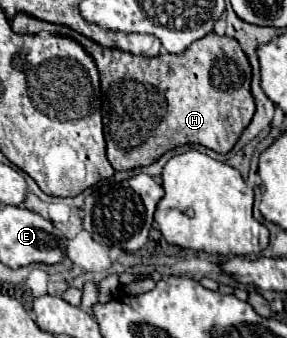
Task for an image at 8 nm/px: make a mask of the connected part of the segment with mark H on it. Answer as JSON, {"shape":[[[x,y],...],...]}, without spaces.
{"shape":[[[209,33],[203,39],[197,39],[183,55],[161,53],[157,57],[133,55],[117,47],[103,47],[101,43],[83,35],[77,35],[77,39],[81,43],[87,43],[87,51],[91,51],[99,63],[107,159],[115,171],[151,165],[169,149],[185,143],[199,143],[217,153],[227,153],[233,149],[241,131],[255,115],[255,99],[251,93],[251,65],[245,51],[233,37],[219,37],[217,33]]]}

